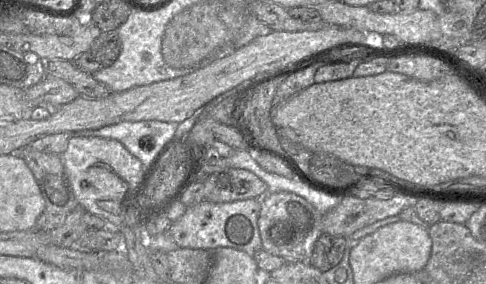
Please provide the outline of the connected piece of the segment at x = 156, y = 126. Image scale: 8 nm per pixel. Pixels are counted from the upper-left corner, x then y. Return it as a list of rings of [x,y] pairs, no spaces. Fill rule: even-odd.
[[[158,120],[125,121],[96,130],[64,132],[71,137],[92,136],[120,141],[147,167],[167,147],[177,143],[179,123]]]

